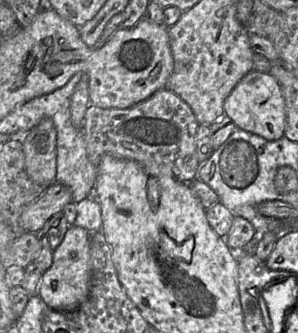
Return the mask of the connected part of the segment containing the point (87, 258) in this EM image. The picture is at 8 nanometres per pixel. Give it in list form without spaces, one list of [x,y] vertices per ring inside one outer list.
[[[69,226],[61,244],[53,251],[53,263],[42,275],[38,295],[47,306],[56,311],[70,312],[77,309],[88,298],[91,289],[91,232]]]

